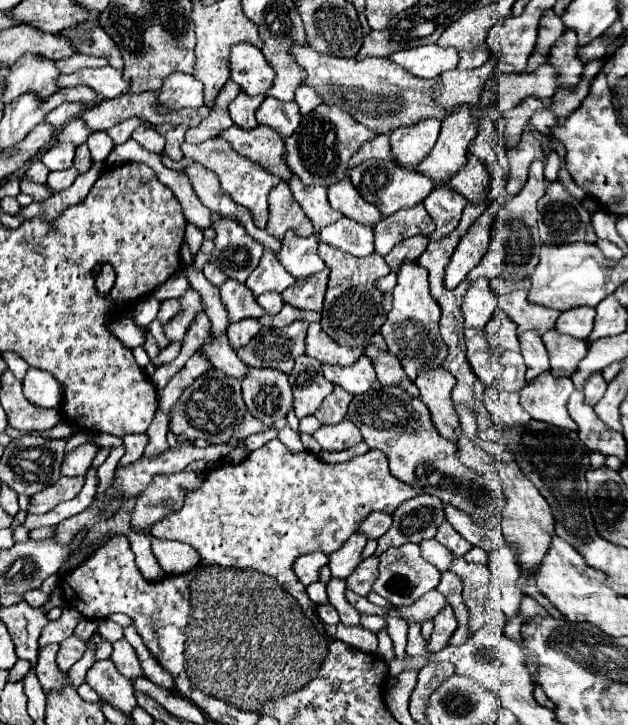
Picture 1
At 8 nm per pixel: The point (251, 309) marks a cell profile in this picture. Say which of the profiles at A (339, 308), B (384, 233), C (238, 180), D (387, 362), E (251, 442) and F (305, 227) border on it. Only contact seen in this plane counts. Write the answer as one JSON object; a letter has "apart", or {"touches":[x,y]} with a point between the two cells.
{"A":"apart","B":"apart","C":"apart","D":"apart","E":"apart","F":"apart"}

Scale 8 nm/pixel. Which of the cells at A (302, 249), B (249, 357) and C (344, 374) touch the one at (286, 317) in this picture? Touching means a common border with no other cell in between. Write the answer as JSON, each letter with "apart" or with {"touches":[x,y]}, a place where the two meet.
{"A":"apart","B":{"touches":[286,325]},"C":"apart"}

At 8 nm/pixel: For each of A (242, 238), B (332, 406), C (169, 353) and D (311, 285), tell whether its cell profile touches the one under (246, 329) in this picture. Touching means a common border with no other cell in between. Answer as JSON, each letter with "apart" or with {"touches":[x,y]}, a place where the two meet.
{"A":"apart","B":"apart","C":"apart","D":"apart"}

